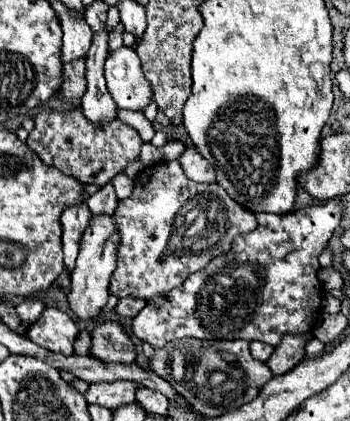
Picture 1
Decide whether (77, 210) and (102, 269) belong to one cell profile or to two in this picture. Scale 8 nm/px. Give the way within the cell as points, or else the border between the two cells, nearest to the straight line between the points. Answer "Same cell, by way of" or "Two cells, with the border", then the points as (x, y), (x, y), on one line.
Two cells, with the border (71, 274), (75, 269), (76, 259), (80, 252), (82, 235), (84, 235), (84, 231), (88, 228), (93, 216)

